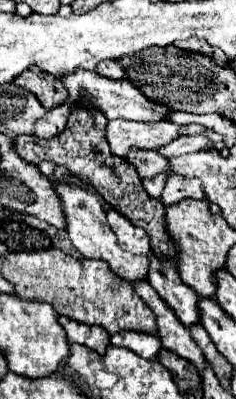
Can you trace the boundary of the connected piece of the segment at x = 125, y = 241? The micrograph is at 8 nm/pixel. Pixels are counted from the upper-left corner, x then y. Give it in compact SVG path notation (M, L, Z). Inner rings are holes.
M111 208L107 212L107 222L111 226L111 230L115 232L117 236L117 242L119 246L125 250L125 252L131 252L131 254L141 254L141 256L147 256L151 252L151 242L147 238L147 232L143 228L137 228L133 226L127 218L123 218L115 208Z

